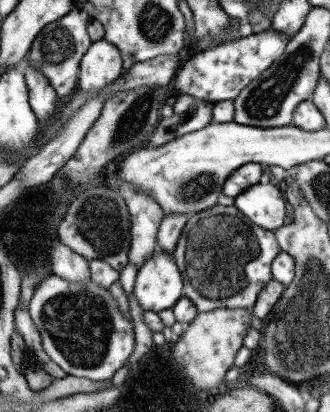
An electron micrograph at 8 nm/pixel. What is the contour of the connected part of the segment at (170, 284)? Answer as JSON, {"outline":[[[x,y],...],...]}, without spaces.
{"outline":[[[158,249],[143,261],[135,270],[132,287],[133,298],[143,311],[163,311],[183,296],[183,279],[179,275],[177,263],[172,253],[163,253]]]}

